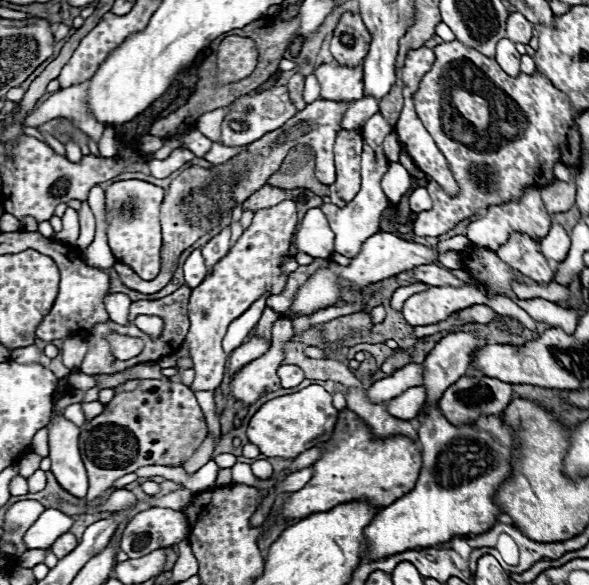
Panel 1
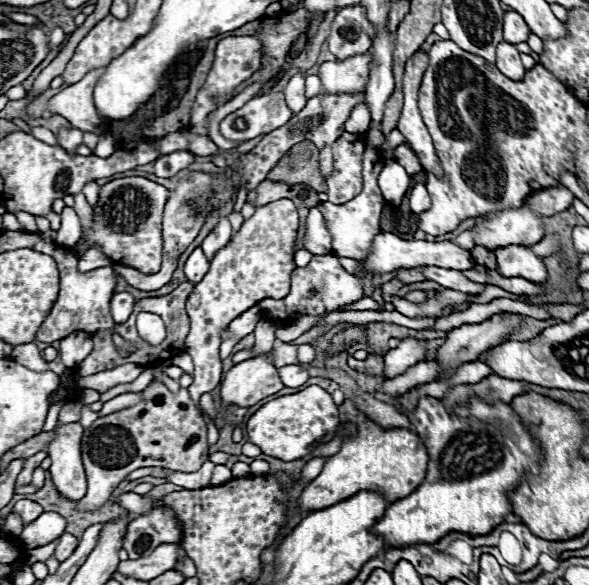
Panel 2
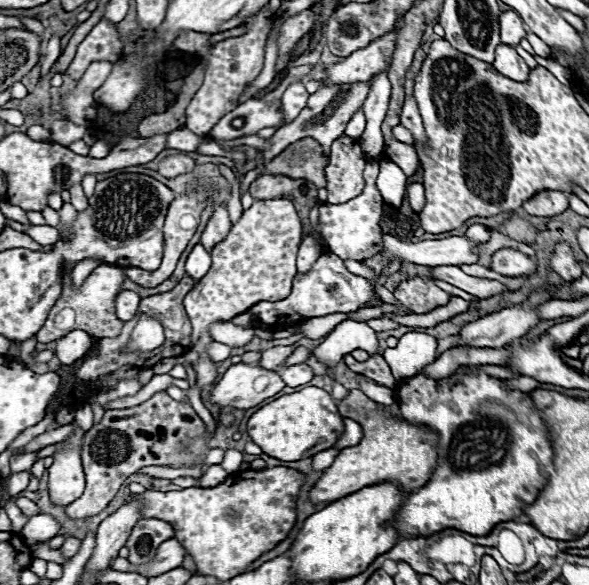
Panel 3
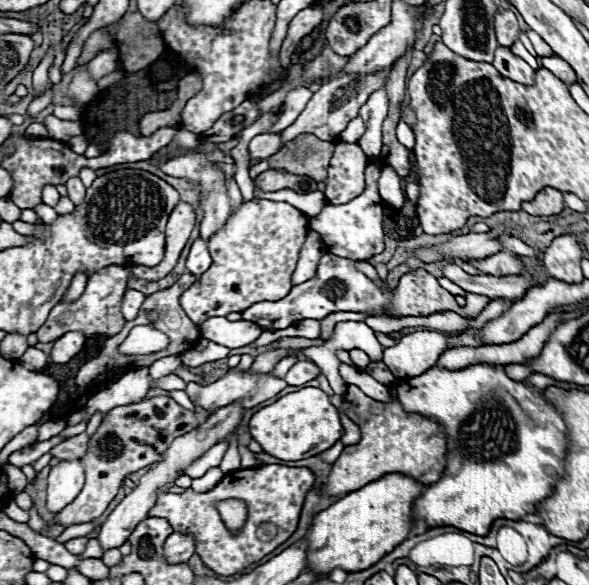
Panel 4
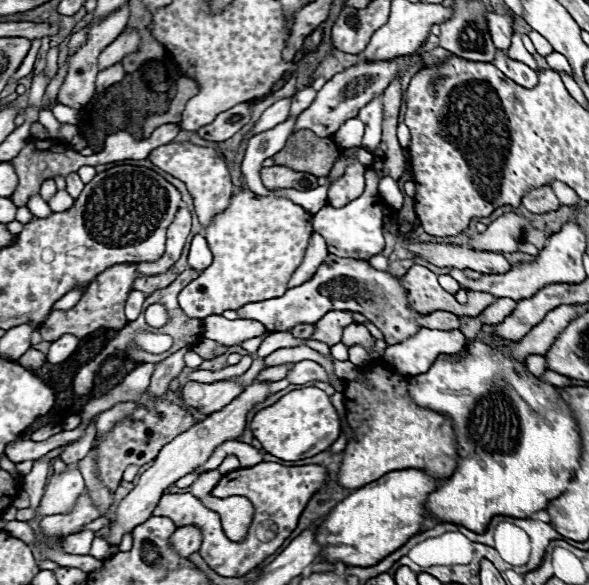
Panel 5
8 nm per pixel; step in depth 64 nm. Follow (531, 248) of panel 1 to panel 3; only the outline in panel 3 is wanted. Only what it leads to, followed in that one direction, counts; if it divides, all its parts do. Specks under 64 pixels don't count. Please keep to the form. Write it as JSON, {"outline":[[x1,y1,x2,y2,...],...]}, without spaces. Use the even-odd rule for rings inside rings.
{"outline":[[502,248,492,258,492,270,502,276,536,276,538,264,520,250]]}

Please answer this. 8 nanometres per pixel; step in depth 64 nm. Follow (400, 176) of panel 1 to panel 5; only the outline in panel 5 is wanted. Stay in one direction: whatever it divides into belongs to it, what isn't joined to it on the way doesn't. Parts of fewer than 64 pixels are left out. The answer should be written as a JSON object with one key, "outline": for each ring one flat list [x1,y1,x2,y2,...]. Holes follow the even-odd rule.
{"outline":[[384,176,384,178,380,180,380,196,384,198,384,202,386,202,388,206,392,206,392,208,396,208,396,210,402,208,404,194,402,194,402,190,400,190,400,186,398,186,398,182,396,182,394,178]]}

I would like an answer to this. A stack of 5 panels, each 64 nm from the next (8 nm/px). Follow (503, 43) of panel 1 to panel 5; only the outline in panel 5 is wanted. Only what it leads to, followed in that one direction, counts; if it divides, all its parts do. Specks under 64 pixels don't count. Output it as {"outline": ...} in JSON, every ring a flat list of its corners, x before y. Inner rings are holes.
{"outline":[[504,50,496,52,494,58,494,66,508,78,512,78,516,84,524,86,524,88,534,88,534,84,538,84,538,72,528,68,526,64,508,58,508,54]]}

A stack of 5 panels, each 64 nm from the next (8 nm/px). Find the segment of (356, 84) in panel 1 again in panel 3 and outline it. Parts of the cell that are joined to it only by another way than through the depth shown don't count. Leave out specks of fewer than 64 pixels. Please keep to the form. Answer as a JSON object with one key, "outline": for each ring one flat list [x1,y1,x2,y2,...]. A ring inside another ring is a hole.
{"outline":[[398,18,396,28,376,40,372,40,366,48,356,50,348,58,326,66,326,78,324,84,356,84,356,82,368,82,376,72,388,68,394,46,396,46,396,34,402,26,402,18]]}

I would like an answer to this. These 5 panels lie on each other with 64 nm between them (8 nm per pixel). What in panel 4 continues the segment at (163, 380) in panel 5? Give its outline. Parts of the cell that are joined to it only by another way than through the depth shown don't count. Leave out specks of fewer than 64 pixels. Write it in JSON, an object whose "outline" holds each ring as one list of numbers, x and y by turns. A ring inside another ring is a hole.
{"outline":[[180,356,160,358,160,360,156,360,156,362,150,366,150,376,152,376,152,380,158,380,158,378,162,378,162,376,166,376,166,374,172,374,180,364,182,364,182,362,180,362]]}

